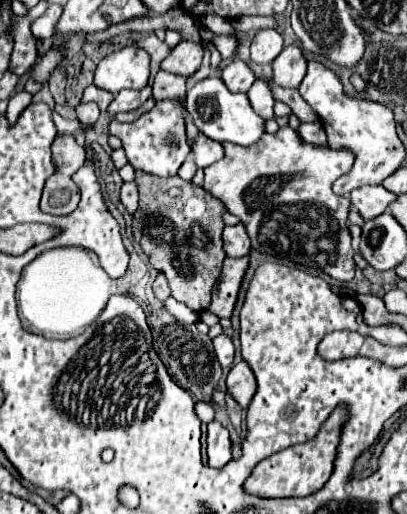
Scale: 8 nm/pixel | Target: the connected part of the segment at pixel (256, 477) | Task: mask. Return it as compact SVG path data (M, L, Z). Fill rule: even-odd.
M335 410L335 414L331 414L329 422L325 422L325 426L321 428L321 432L317 434L317 438L305 442L305 444L297 444L297 446L289 446L265 460L261 460L251 476L243 482L243 490L251 496L257 498L283 498L283 496L307 496L315 490L319 490L329 474L331 474L331 466L333 466L333 458L335 458L335 448L337 448L337 432L341 422L345 422L345 410Z

